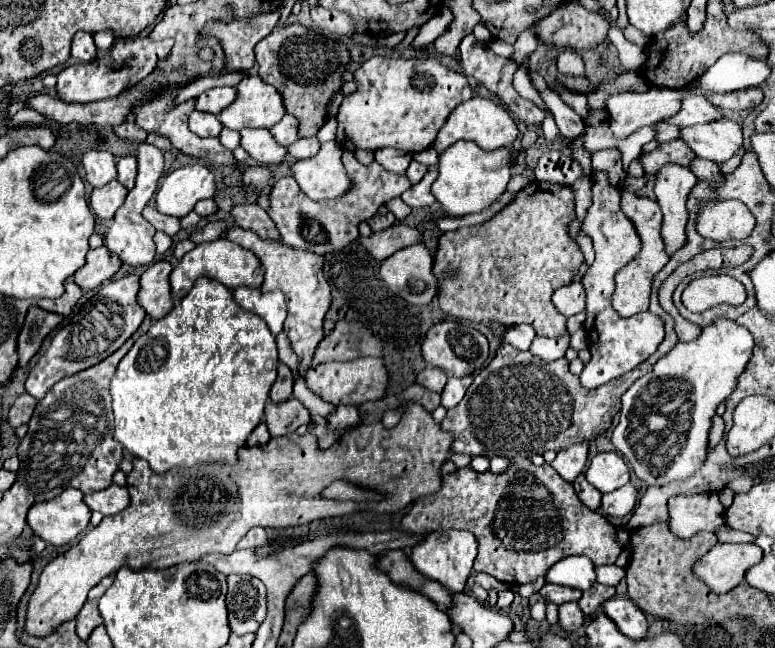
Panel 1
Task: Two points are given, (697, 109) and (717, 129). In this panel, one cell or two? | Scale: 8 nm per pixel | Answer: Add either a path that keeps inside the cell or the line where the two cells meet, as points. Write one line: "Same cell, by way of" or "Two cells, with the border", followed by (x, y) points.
Two cells, with the border (679, 127), (695, 126), (696, 124), (711, 122), (712, 120), (719, 120), (723, 117)

